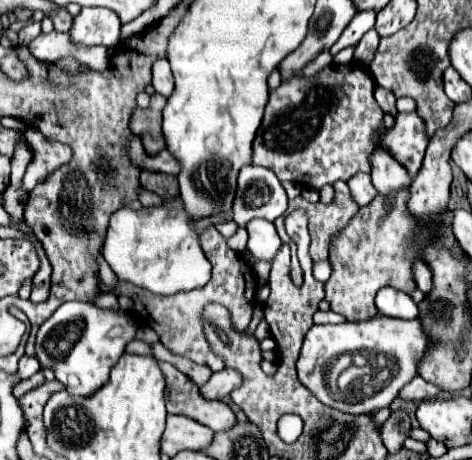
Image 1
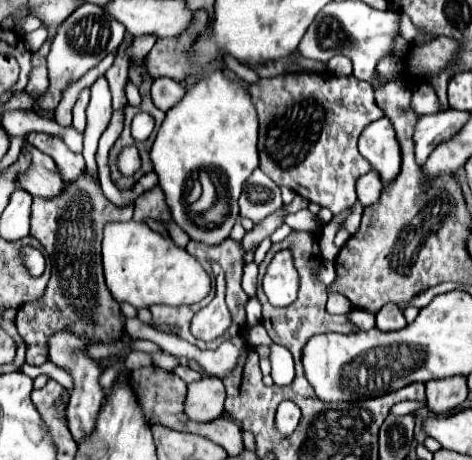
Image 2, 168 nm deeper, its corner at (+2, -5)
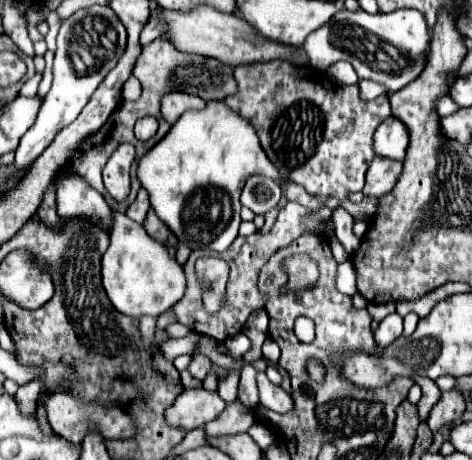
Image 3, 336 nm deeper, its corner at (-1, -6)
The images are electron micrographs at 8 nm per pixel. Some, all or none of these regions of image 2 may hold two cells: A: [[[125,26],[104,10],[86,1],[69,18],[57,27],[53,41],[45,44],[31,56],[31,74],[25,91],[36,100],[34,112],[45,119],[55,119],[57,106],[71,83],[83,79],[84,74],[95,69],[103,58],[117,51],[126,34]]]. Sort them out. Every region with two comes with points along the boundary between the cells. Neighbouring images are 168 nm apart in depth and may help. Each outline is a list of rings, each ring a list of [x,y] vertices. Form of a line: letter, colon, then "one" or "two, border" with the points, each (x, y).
A: two, border (52, 41), (45, 57), (48, 84), (46, 89), (38, 97), (34, 98)

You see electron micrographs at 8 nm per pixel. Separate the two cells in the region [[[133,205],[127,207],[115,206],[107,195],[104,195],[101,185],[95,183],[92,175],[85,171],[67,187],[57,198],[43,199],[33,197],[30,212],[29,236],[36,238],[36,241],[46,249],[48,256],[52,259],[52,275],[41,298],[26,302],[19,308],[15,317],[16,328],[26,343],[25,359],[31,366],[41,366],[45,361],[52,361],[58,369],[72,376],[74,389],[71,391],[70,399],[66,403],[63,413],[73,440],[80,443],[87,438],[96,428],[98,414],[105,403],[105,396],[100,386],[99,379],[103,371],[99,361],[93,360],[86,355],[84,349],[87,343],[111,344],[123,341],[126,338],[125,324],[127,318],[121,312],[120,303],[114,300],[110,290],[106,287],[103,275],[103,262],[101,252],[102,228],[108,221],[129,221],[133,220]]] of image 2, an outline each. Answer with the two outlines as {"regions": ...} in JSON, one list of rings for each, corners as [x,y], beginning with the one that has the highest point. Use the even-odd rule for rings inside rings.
{"regions":[[[[85,171],[67,187],[57,198],[43,199],[33,197],[30,212],[29,236],[46,249],[52,259],[52,275],[41,298],[26,302],[19,308],[15,317],[16,328],[26,343],[25,359],[31,366],[41,366],[49,359],[49,341],[51,334],[70,331],[74,335],[84,338],[86,343],[111,344],[123,341],[126,338],[125,324],[127,318],[121,312],[120,303],[114,300],[110,290],[106,287],[103,275],[103,262],[101,252],[102,228],[108,221],[133,220],[133,205],[127,207],[115,206],[107,195],[104,195],[101,185],[95,183],[92,175]]],[[[70,331],[51,334],[49,341],[48,360],[52,361],[53,365],[58,366],[58,369],[63,369],[65,373],[70,374],[74,382],[75,388],[71,391],[63,416],[66,418],[73,440],[76,443],[80,443],[94,432],[98,414],[102,409],[103,403],[105,403],[103,388],[99,383],[103,371],[99,361],[93,360],[93,358],[86,355],[85,346],[87,346],[87,343],[84,338],[74,335]]]]}

